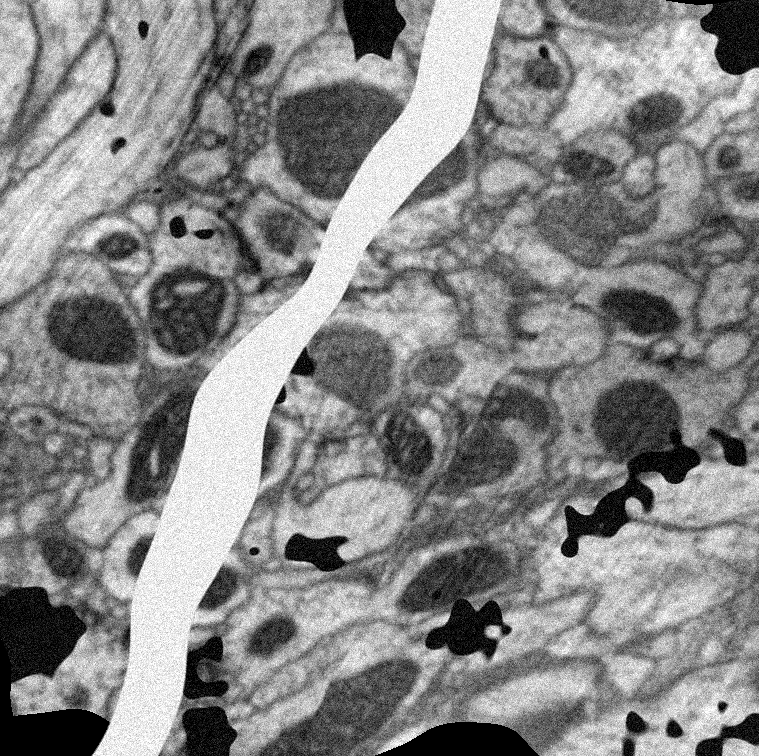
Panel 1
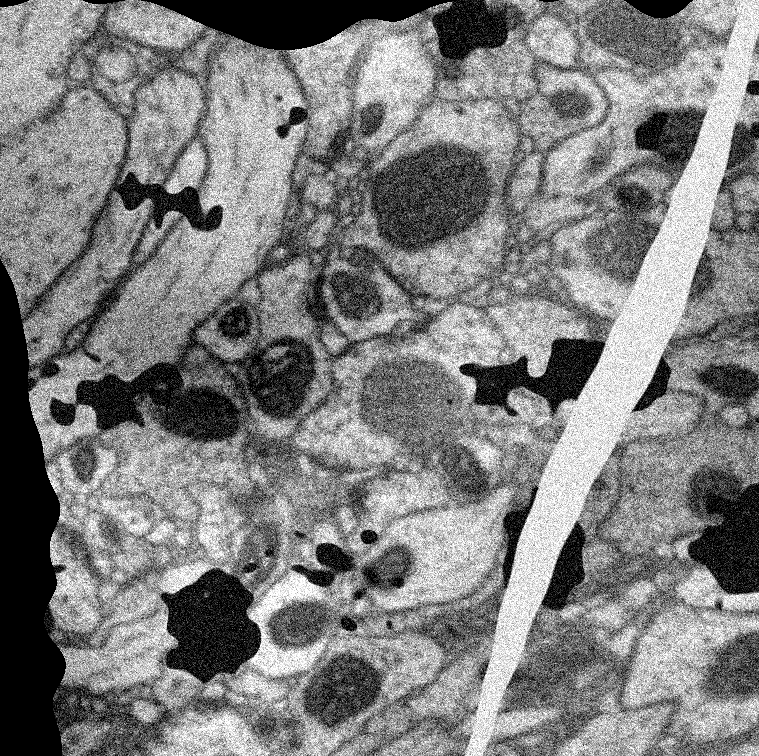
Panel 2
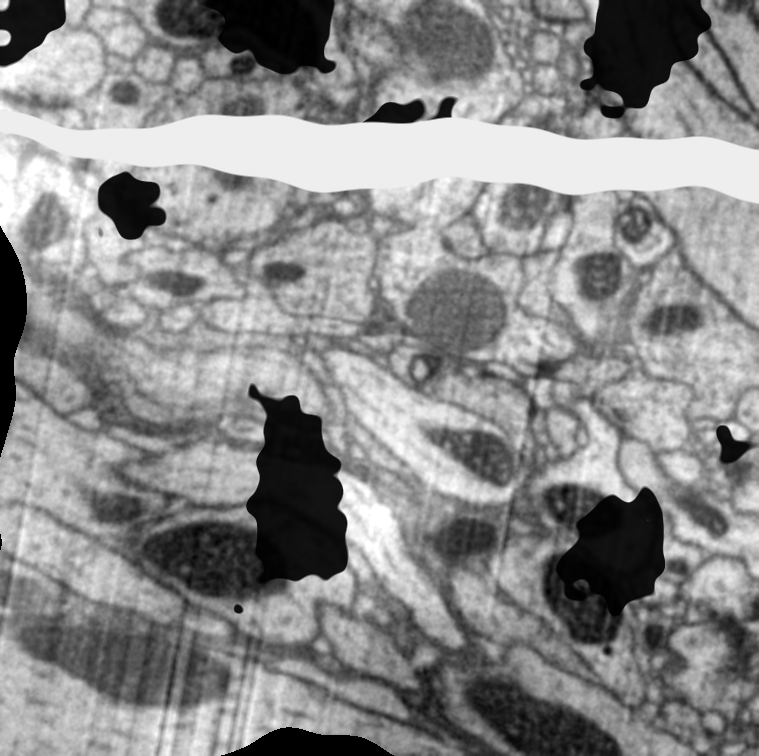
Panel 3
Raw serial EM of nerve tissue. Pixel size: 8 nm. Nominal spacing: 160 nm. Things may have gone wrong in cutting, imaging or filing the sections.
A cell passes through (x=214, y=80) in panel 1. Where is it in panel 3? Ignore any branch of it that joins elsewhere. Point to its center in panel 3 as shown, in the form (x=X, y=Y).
(x=545, y=47)

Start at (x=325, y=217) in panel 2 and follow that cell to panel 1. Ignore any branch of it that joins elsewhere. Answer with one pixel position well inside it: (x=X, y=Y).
(x=202, y=168)

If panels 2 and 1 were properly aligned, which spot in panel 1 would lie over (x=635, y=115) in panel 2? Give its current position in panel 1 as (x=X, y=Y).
(x=602, y=89)

